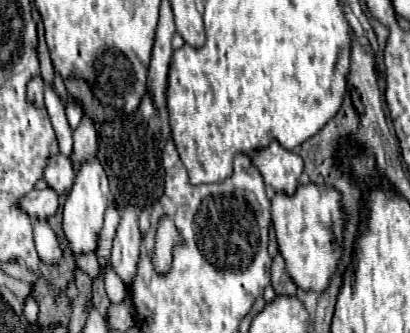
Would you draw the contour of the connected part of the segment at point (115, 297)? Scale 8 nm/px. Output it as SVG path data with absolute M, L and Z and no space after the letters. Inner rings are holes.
M106 267L106 293L112 304L118 304L124 299L126 291L124 291L124 285L122 281L118 279L118 275L112 271L112 267Z

